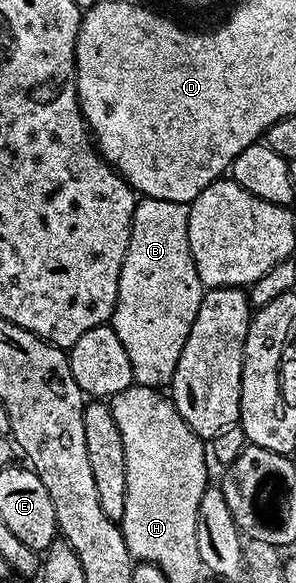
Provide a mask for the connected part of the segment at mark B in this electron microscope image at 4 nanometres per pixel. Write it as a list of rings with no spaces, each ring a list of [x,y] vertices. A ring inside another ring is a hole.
[[[141,197],[132,217],[130,244],[110,323],[130,356],[135,385],[164,388],[171,383],[205,289],[188,243],[188,206],[174,200]]]

